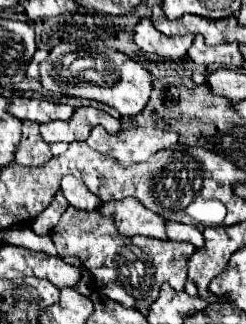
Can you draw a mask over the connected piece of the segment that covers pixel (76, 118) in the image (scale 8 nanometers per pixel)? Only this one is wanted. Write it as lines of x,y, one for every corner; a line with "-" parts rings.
74,108
74,114
70,120
54,120
50,124
40,124
40,136
44,142
74,142
74,140
86,140
92,126
102,124
110,134
116,134
120,130
120,122
112,118
110,114
96,110
96,108

